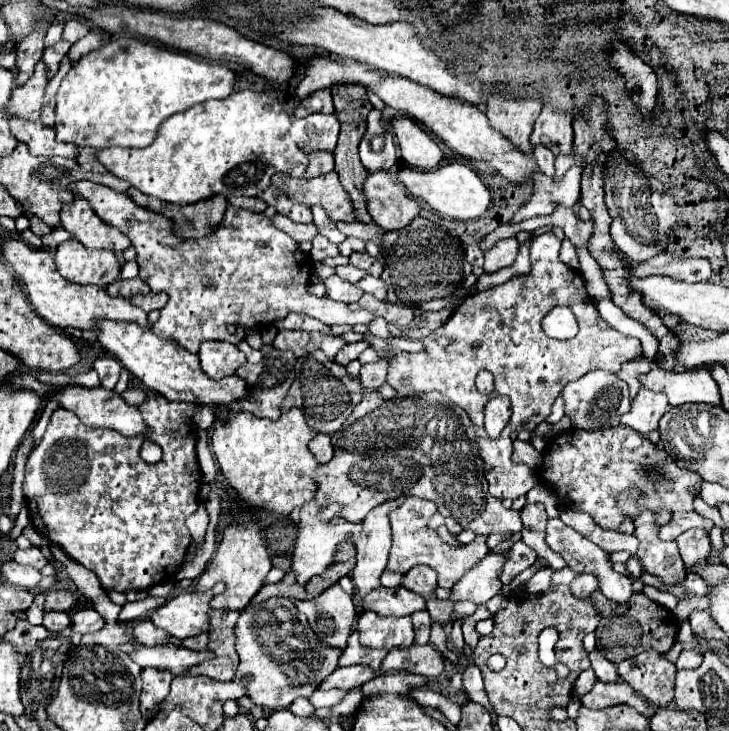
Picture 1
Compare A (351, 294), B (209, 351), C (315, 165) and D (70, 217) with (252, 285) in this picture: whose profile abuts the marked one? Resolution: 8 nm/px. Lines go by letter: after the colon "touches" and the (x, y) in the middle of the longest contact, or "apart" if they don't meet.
A: touches (336, 299)
B: touches (216, 340)
C: apart
D: touches (103, 219)

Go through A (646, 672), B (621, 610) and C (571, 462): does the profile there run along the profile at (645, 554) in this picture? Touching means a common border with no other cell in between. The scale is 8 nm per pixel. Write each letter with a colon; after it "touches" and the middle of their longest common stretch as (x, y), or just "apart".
A: apart
B: apart
C: touches (662, 539)

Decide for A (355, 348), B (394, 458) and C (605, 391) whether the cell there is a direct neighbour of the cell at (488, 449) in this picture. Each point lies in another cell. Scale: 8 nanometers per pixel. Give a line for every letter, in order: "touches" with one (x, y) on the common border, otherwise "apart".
A: apart
B: touches (471, 421)
C: touches (585, 374)

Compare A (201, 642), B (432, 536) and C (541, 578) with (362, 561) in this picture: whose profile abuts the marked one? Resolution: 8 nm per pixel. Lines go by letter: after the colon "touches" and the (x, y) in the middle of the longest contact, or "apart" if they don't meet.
A: apart
B: touches (391, 533)
C: apart

